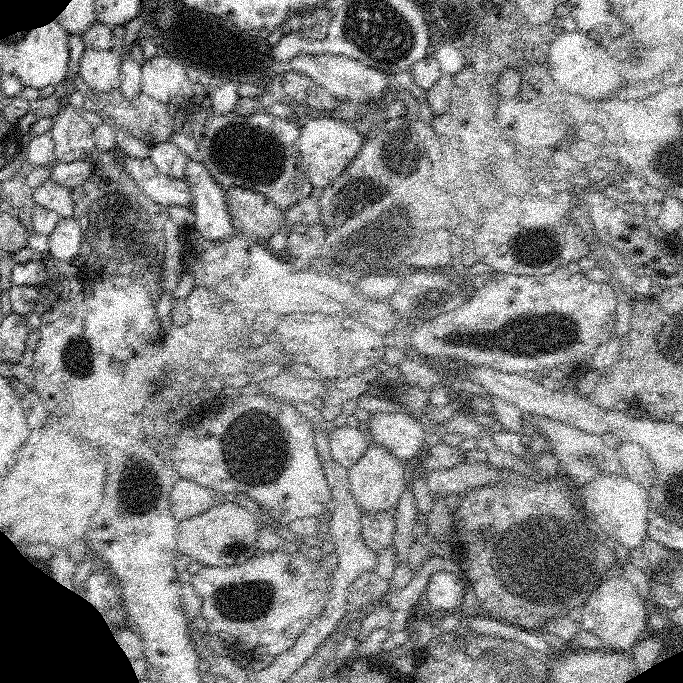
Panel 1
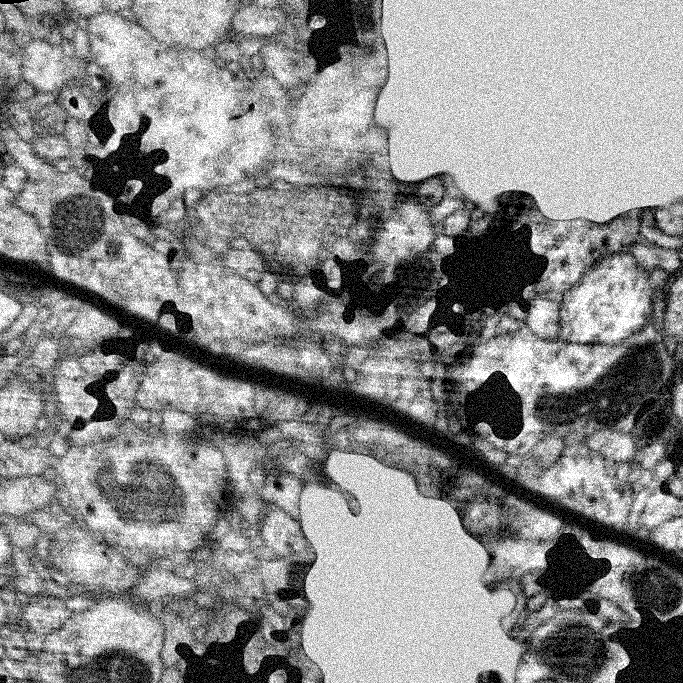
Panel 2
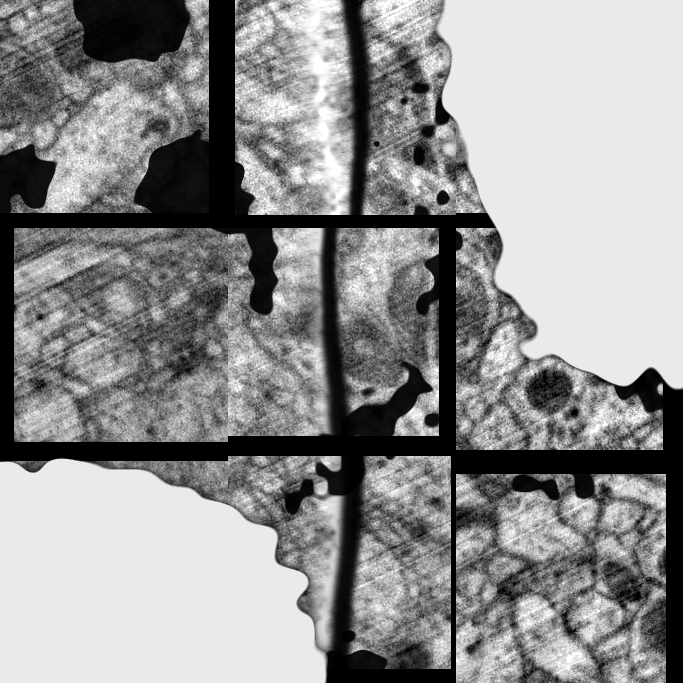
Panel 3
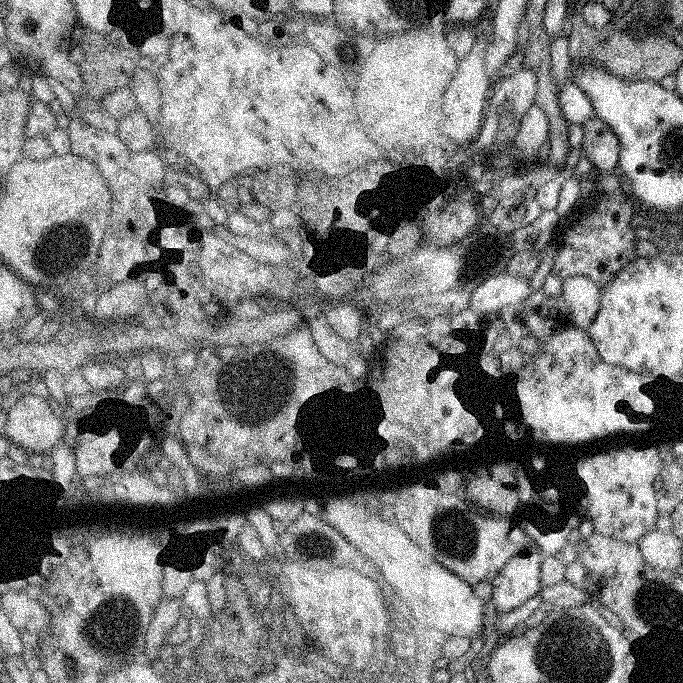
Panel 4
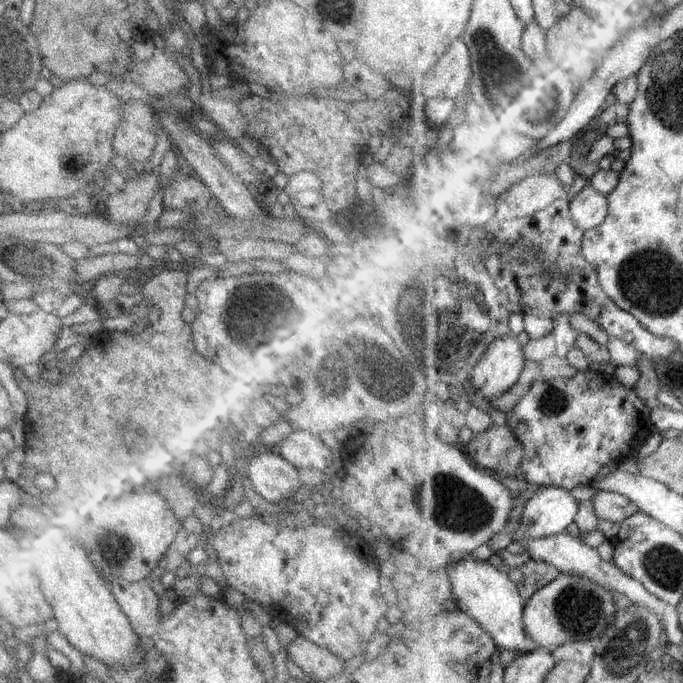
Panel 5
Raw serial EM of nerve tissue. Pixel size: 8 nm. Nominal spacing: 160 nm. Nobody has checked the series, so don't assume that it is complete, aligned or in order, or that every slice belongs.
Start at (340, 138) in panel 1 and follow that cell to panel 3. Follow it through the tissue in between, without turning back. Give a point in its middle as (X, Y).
(509, 347)

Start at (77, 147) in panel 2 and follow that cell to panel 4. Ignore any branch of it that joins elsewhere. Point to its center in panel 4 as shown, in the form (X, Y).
(135, 132)

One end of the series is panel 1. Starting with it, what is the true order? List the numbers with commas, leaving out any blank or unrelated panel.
1, 3, 5, 4, 2

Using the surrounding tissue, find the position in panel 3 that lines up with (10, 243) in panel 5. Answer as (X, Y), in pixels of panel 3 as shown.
(72, 273)

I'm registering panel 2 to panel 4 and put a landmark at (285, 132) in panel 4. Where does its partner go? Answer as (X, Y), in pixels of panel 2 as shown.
(234, 151)

